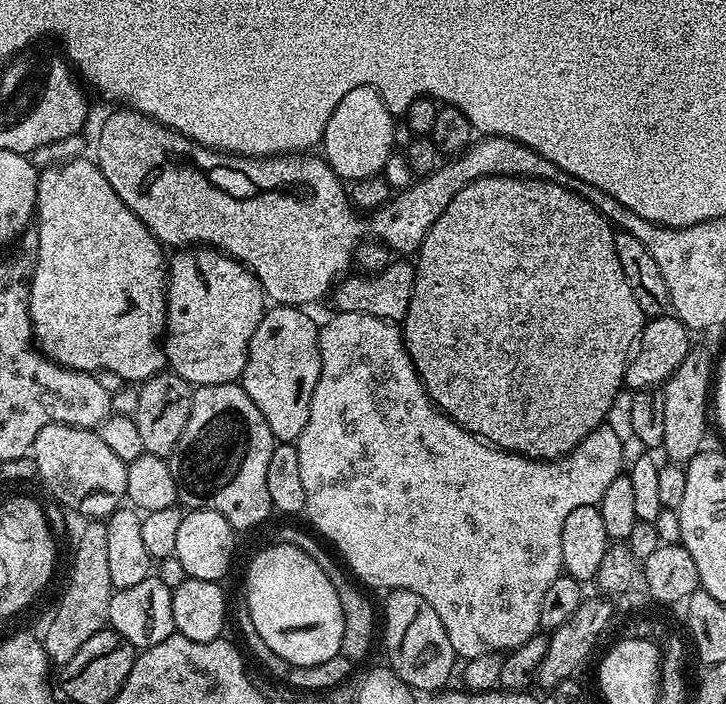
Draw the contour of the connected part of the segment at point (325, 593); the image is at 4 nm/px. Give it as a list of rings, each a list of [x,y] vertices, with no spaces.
[[[287,542],[268,544],[248,564],[248,573],[244,576],[244,596],[248,599],[247,616],[254,622],[254,630],[278,654],[294,666],[318,666],[329,658],[340,655],[342,646],[342,602],[338,602],[338,590],[326,578],[322,566],[310,558],[298,546]]]

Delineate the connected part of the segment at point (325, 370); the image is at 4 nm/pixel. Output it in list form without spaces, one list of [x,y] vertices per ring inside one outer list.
[[[336,312],[322,324],[318,386],[314,386],[314,398],[310,398],[310,418],[306,422],[306,430],[302,430],[294,443],[298,450],[302,490],[306,490],[306,517],[313,524],[311,527],[335,549],[347,571],[361,585],[369,584],[372,588],[384,588],[383,590],[414,590],[414,594],[426,598],[426,602],[430,602],[434,609],[434,614],[442,618],[442,626],[446,626],[446,638],[450,638],[450,646],[454,646],[457,657],[464,660],[489,656],[491,652],[507,654],[513,648],[525,644],[531,636],[537,635],[540,628],[538,602],[542,602],[542,594],[546,594],[550,582],[554,582],[554,578],[562,574],[564,567],[562,526],[566,523],[567,516],[573,510],[578,510],[578,506],[599,505],[602,494],[606,494],[606,486],[610,486],[610,482],[621,476],[626,468],[625,441],[620,440],[607,426],[595,428],[590,435],[582,438],[573,452],[559,456],[556,460],[532,460],[529,456],[493,448],[485,440],[458,426],[433,404],[406,350],[401,329],[393,321],[361,312]]]

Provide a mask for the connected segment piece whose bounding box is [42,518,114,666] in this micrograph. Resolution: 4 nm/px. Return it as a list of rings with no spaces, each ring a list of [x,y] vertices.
[[[92,518],[87,521],[84,533],[76,540],[76,553],[72,556],[72,569],[68,572],[68,585],[64,588],[64,597],[60,600],[60,605],[56,608],[56,613],[52,616],[52,621],[48,624],[48,629],[42,632],[44,649],[48,655],[49,661],[53,665],[63,666],[82,650],[82,645],[94,638],[94,634],[105,631],[108,624],[108,611],[110,610],[110,598],[114,591],[110,582],[110,565],[108,544],[106,542],[107,523],[100,518]]]

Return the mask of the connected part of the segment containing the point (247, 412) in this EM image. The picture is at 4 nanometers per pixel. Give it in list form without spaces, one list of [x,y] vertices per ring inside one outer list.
[[[239,383],[197,387],[192,394],[186,430],[182,430],[176,451],[168,460],[176,483],[177,501],[188,510],[205,508],[222,514],[222,518],[226,518],[226,522],[230,522],[230,526],[240,534],[247,528],[258,527],[274,512],[270,490],[266,490],[266,469],[270,467],[270,454],[276,449],[277,443],[270,426],[266,426],[266,418],[262,418],[262,410],[250,402],[250,394],[246,394]]]

